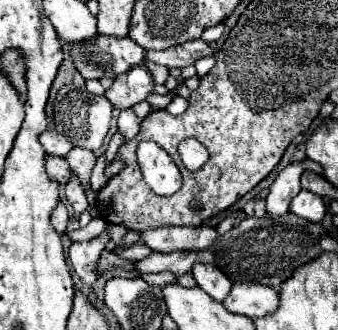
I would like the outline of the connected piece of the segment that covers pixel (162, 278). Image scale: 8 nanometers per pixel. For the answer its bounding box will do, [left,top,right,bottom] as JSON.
[141,272,175,286]

